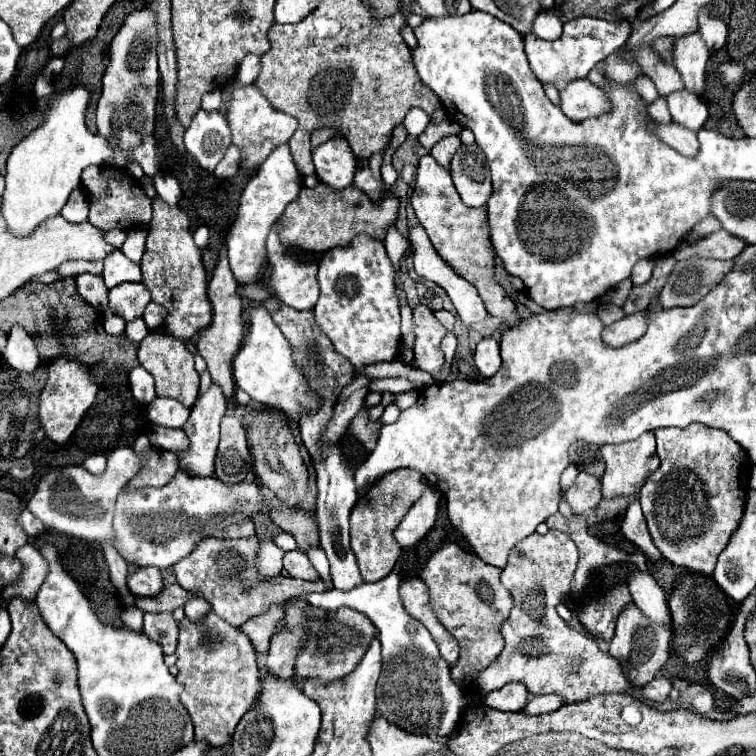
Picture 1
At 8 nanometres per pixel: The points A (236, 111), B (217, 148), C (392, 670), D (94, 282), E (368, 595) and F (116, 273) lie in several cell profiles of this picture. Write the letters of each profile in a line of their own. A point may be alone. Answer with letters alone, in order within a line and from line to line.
A
B
C E
D
F

